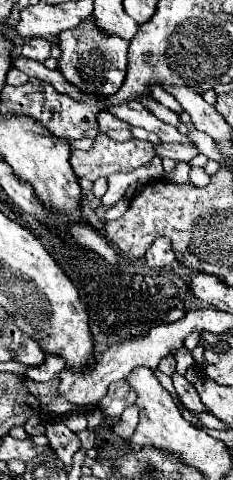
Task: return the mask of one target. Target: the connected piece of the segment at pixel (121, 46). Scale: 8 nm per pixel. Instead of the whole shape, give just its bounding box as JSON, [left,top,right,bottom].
[58,17,130,97]

